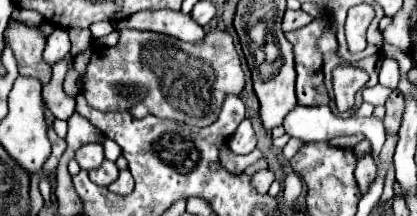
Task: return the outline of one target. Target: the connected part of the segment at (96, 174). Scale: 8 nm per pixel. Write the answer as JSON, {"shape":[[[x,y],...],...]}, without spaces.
{"shape":[[[104,160],[102,166],[90,170],[88,176],[90,176],[90,180],[96,182],[98,186],[108,186],[108,184],[112,184],[112,182],[118,178],[118,168],[116,168],[116,164],[114,164],[112,160]]]}

